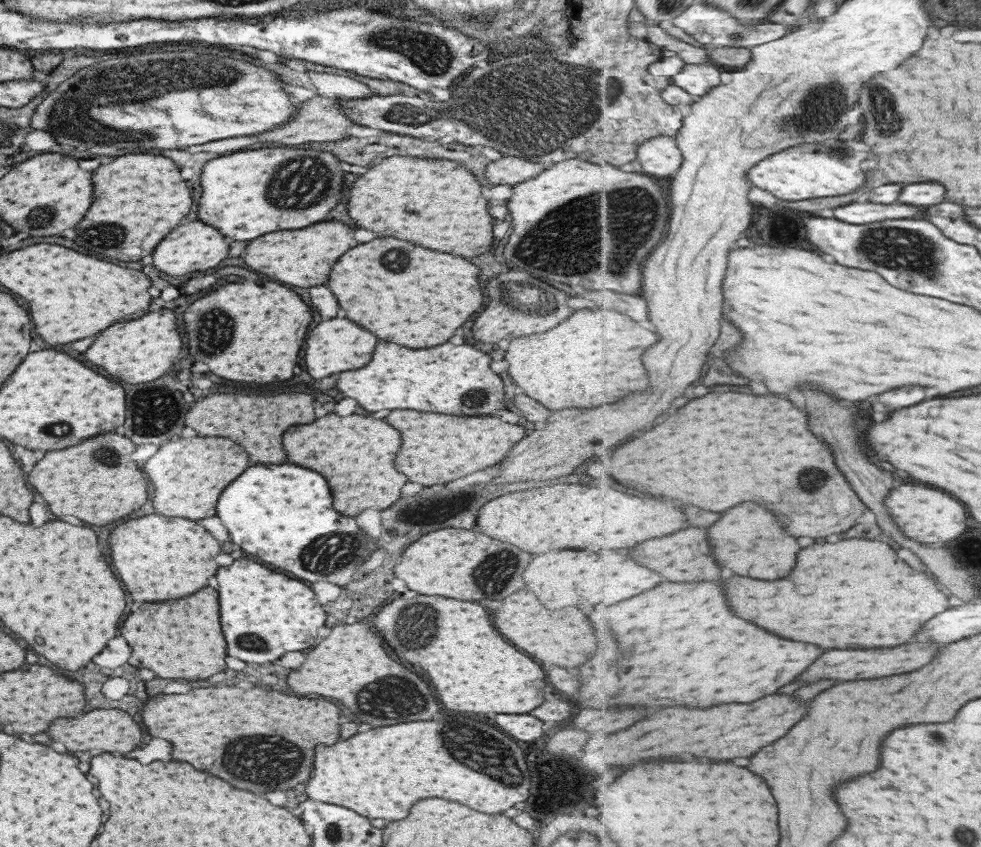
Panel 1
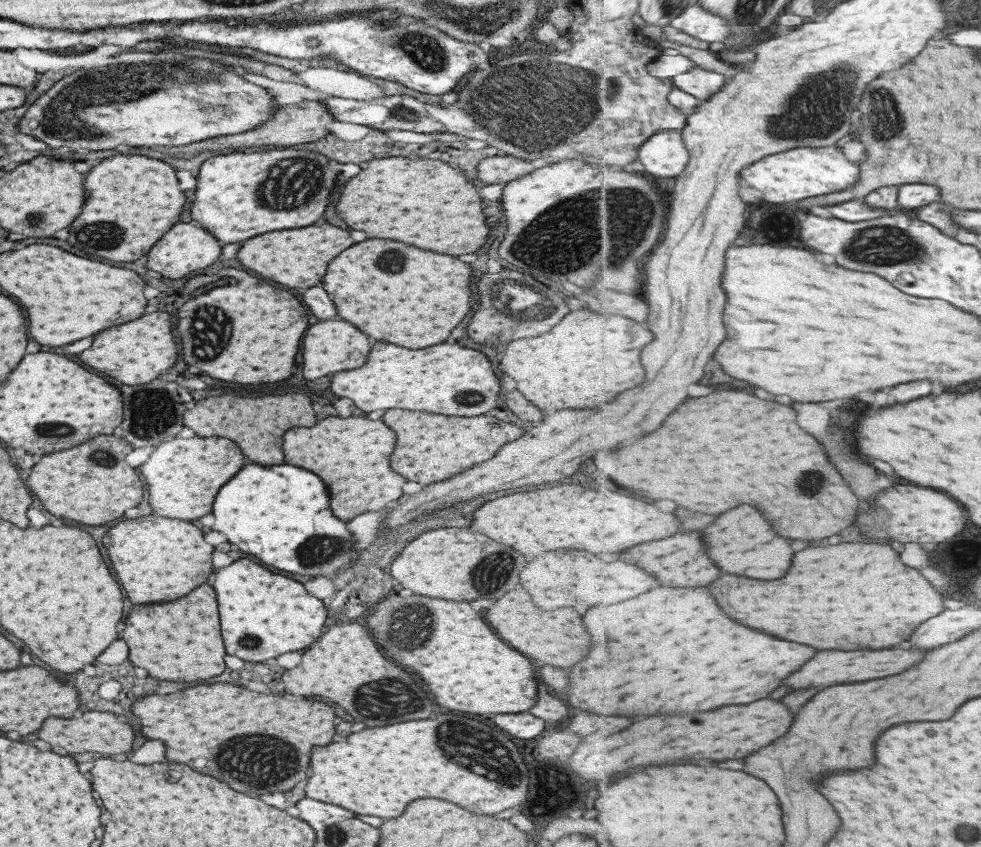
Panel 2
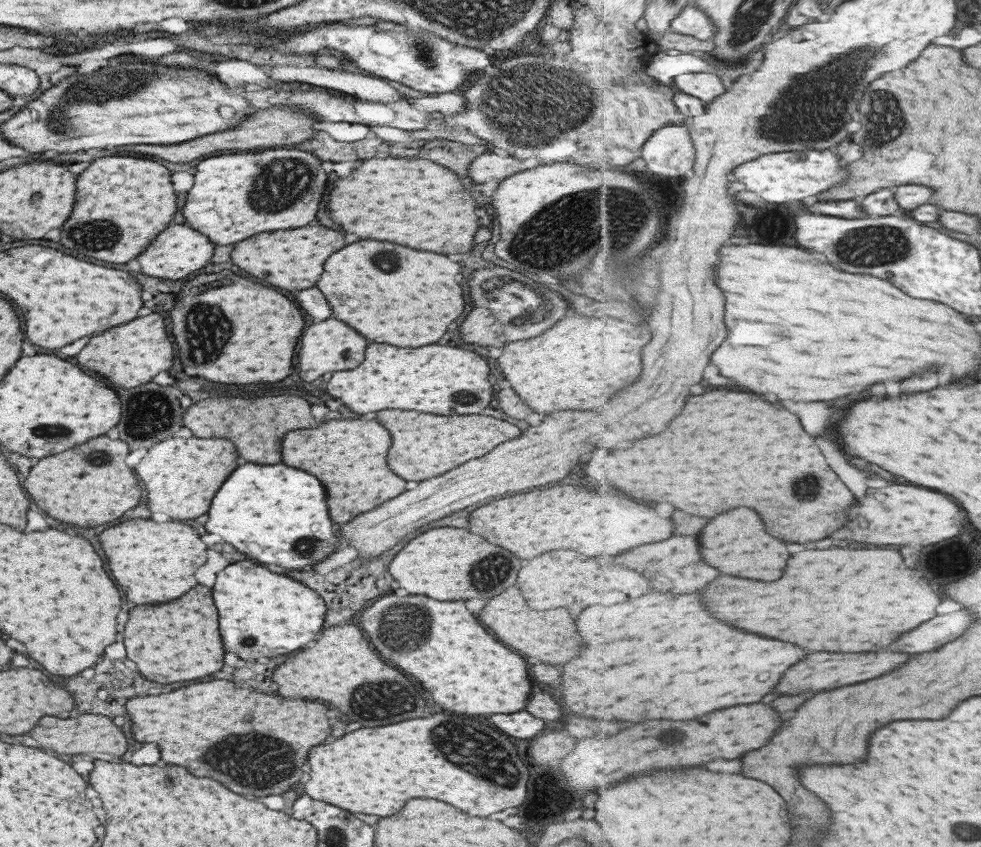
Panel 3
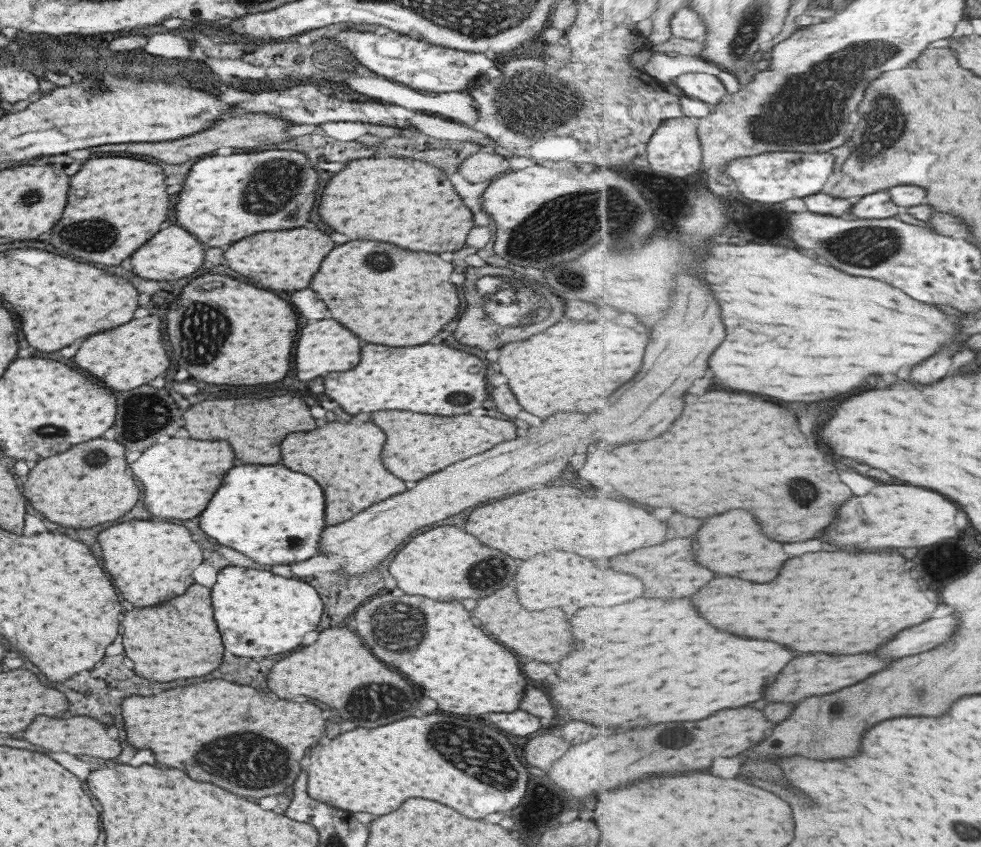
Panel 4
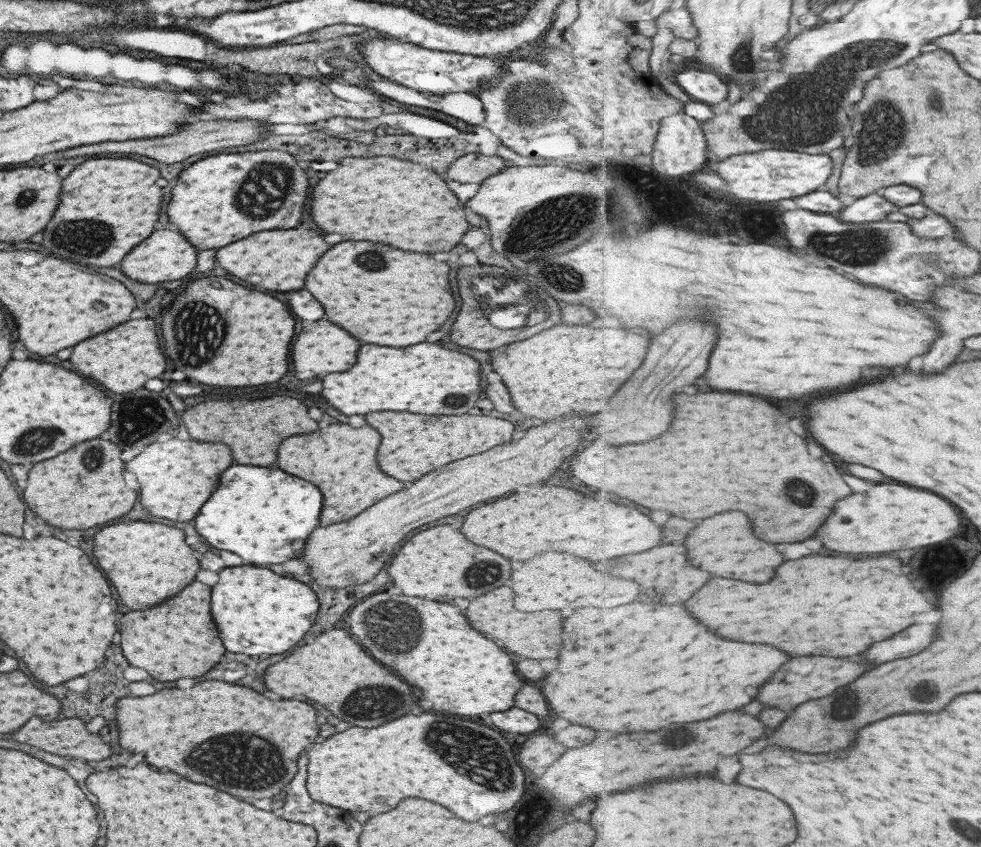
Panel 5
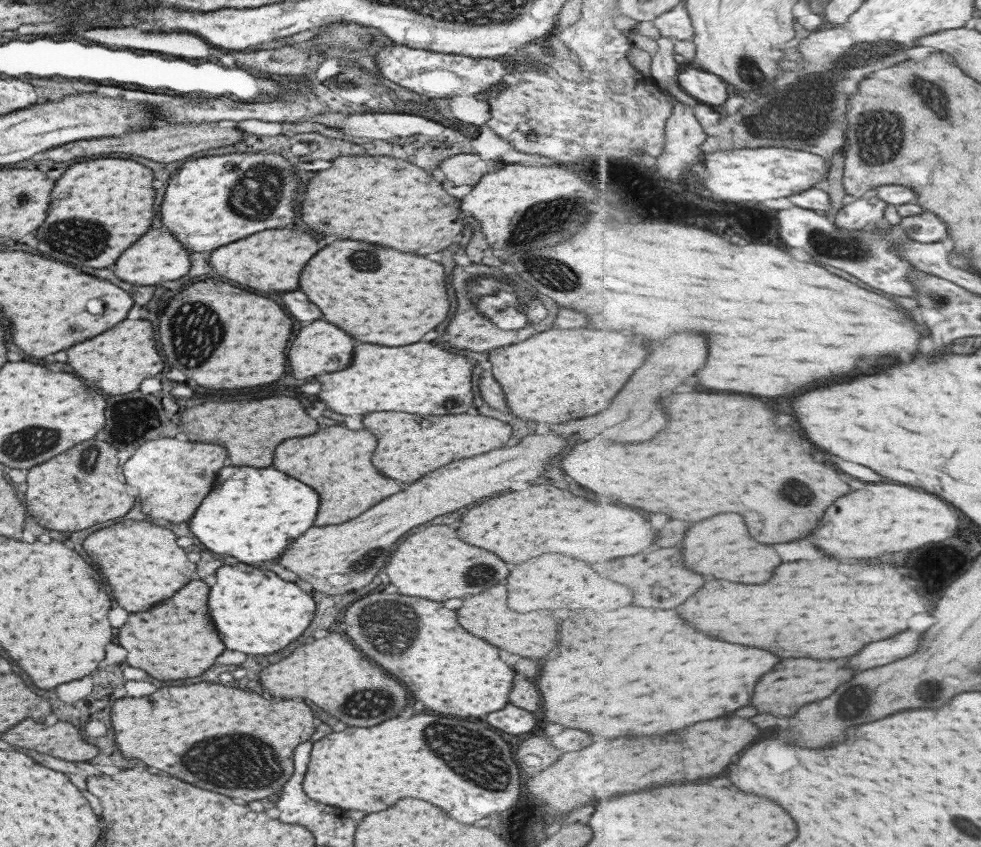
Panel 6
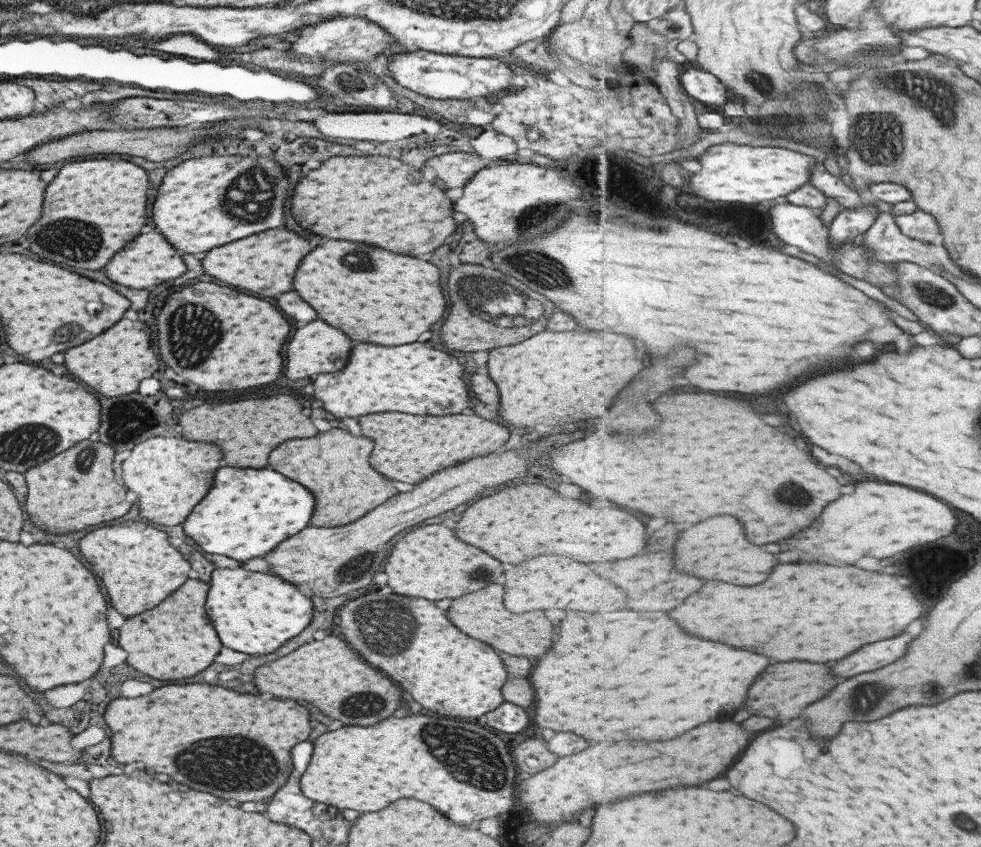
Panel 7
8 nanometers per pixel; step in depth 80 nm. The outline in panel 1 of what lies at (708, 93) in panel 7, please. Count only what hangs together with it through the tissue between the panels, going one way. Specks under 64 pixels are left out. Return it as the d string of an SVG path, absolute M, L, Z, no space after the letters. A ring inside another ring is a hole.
M686 64L683 72L672 77L672 82L693 96L705 96L721 85L722 68L715 64Z

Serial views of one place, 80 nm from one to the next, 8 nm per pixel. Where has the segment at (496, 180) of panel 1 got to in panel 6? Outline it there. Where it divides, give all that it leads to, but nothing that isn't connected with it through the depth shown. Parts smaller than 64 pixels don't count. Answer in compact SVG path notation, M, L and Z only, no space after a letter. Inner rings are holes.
M477 153L455 154L439 162L439 170L443 172L443 176L455 186L475 184L485 172L491 172L493 166L493 160L481 160Z

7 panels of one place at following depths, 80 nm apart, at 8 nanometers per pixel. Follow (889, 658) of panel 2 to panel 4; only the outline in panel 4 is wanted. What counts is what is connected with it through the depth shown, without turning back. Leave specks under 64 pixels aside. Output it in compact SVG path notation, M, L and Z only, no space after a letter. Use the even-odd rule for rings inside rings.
M803 654L791 662L791 666L783 668L777 674L777 680L765 691L765 700L769 702L799 702L805 696L819 696L819 694L831 694L841 688L853 686L855 682L865 680L867 676L887 668L891 660L883 660L873 654L857 654L857 656L831 656L831 654ZM807 688L809 692L801 692Z

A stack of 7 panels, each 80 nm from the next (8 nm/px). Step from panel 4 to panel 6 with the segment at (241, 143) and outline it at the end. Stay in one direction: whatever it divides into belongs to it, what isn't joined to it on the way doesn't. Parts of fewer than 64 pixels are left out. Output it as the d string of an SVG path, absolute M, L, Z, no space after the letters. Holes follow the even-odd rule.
M169 124L169 126L161 126L161 128L151 128L151 130L143 130L143 132L131 132L131 134L123 134L119 138L91 138L91 140L83 140L83 142L67 142L66 145L59 145L44 150L43 156L46 160L53 162L65 162L71 158L79 158L79 156L93 156L93 154L133 154L133 156L141 156L153 162L175 162L181 160L185 156L191 156L195 152L201 150L209 150L209 148L217 148L217 146L225 146L225 144L233 144L237 140L241 140L241 132L237 130L235 124L227 124L225 126L217 124Z

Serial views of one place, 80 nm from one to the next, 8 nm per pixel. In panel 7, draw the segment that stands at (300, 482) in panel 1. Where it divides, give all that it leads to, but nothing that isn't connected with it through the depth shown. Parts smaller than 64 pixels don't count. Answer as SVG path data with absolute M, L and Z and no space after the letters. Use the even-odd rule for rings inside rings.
M219 468L213 486L203 500L183 520L183 532L195 540L203 552L223 554L233 560L249 560L267 554L281 540L307 526L313 510L311 494L273 470Z

